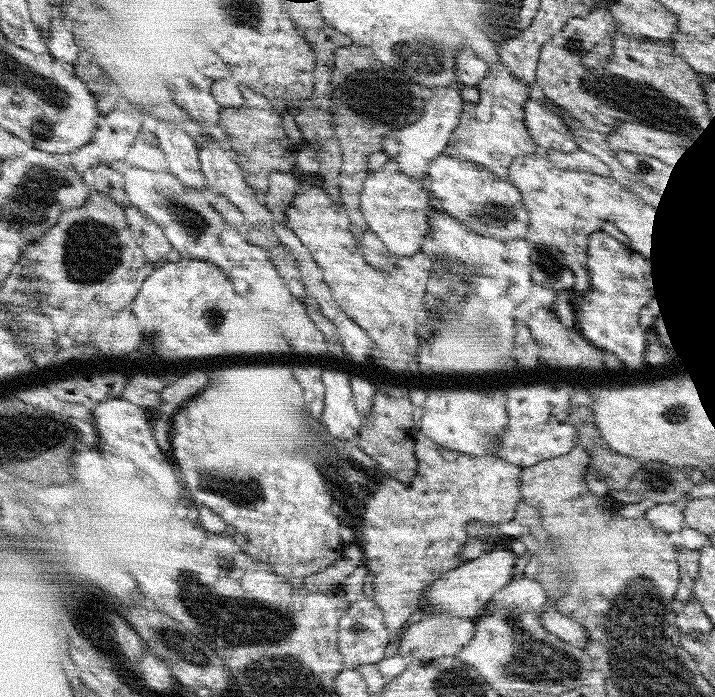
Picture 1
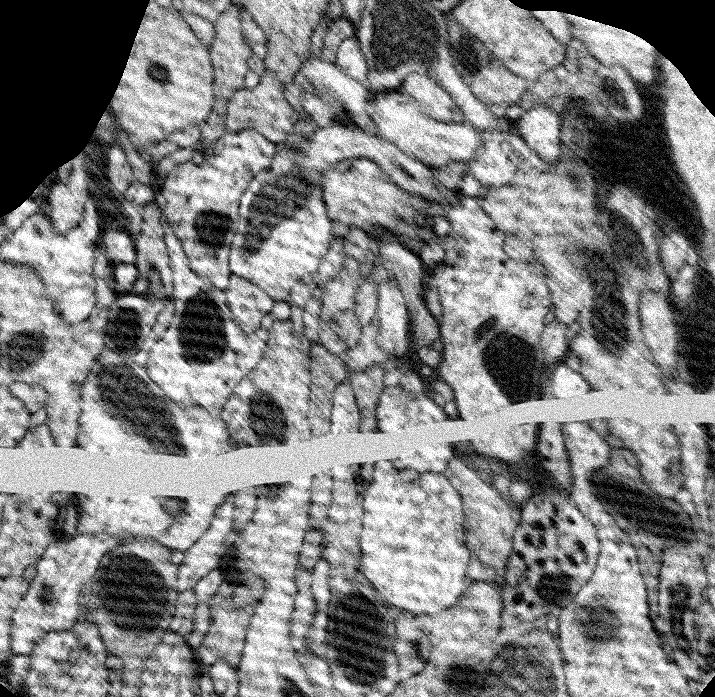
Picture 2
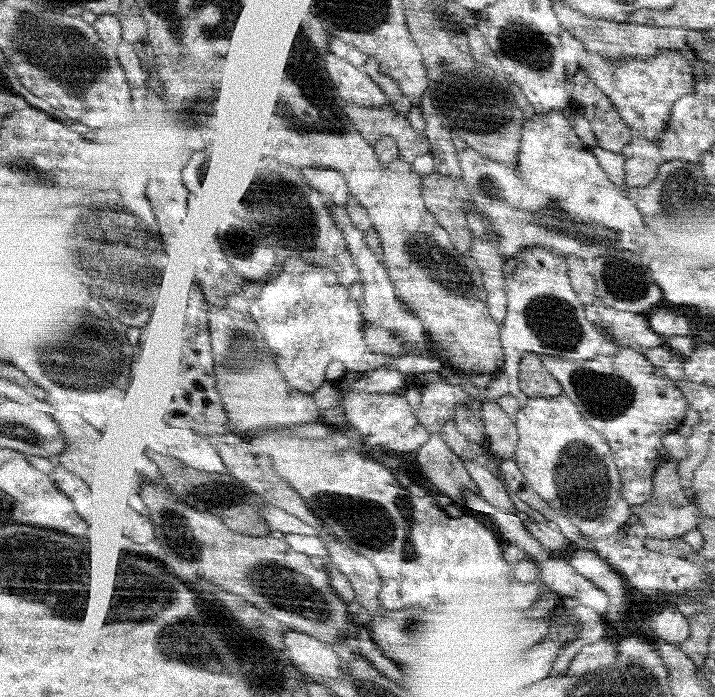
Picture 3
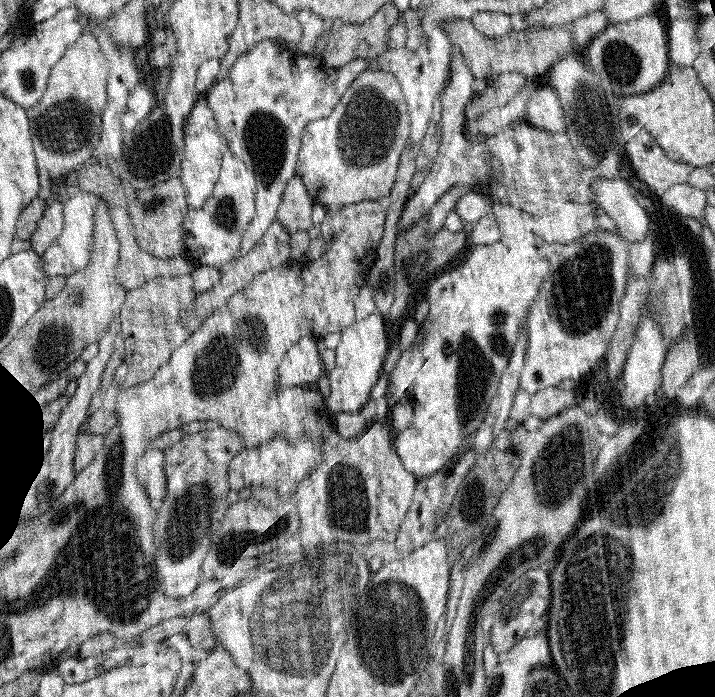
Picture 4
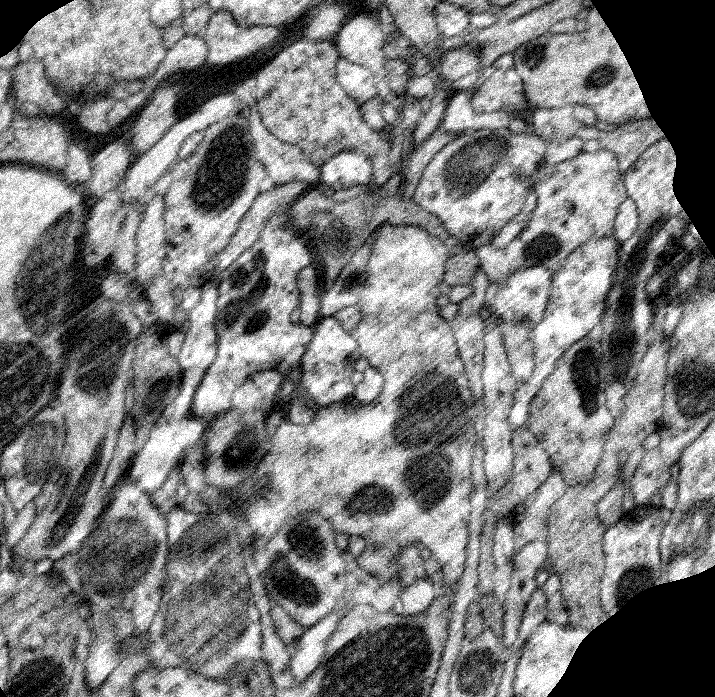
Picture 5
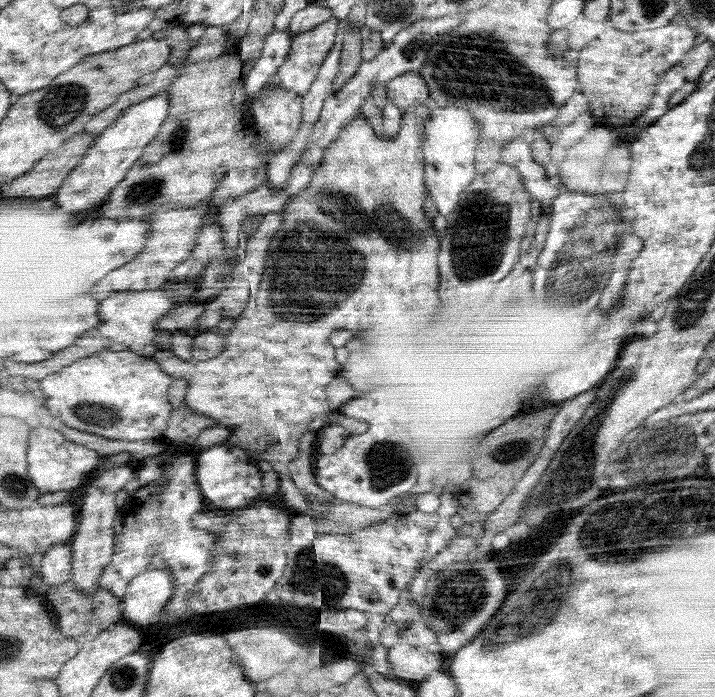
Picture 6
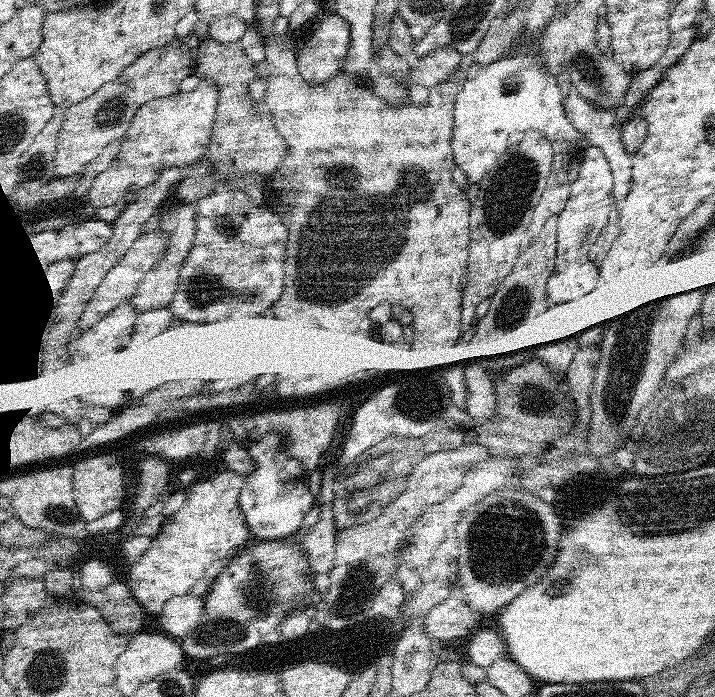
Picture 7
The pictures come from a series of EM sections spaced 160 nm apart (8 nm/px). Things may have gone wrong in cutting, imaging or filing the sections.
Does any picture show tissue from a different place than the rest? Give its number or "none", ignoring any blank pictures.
none

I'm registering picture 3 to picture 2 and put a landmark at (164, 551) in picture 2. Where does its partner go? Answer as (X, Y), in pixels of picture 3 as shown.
(478, 154)

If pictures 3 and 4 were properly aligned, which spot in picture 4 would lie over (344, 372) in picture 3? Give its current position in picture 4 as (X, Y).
(328, 416)

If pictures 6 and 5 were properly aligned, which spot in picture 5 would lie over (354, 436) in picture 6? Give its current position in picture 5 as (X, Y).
(294, 307)

